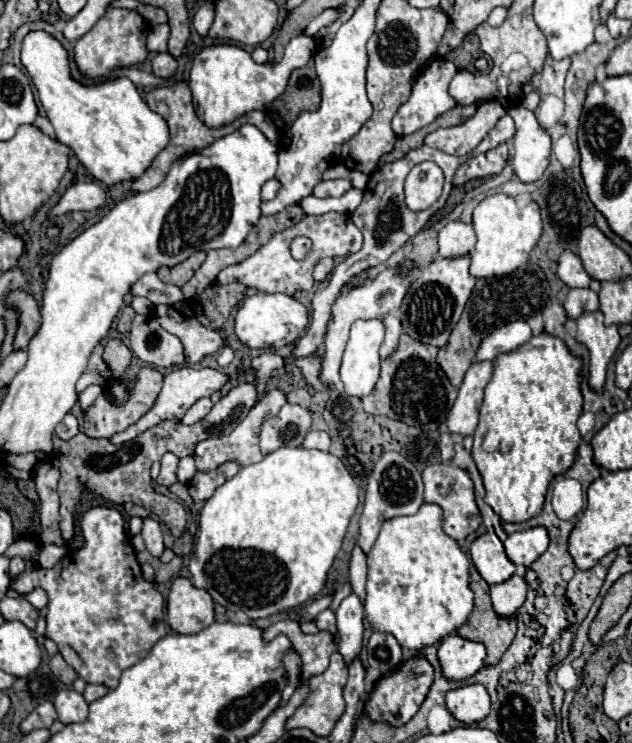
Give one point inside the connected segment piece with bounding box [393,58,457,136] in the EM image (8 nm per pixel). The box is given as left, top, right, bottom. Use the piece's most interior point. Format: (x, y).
(430, 97)

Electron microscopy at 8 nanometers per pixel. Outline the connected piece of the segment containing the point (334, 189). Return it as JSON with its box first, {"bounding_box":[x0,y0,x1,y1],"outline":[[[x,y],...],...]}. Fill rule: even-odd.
{"bounding_box":[313,180,351,198],"outline":[[[323,180],[313,188],[313,196],[329,198],[329,196],[343,196],[351,188],[349,180]]]}

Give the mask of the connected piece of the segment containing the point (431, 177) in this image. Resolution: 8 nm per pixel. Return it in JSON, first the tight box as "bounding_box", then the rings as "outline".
{"bounding_box":[405,164,443,212],"outline":[[[417,164],[405,180],[405,204],[413,212],[427,210],[439,198],[443,188],[443,172],[437,164]]]}

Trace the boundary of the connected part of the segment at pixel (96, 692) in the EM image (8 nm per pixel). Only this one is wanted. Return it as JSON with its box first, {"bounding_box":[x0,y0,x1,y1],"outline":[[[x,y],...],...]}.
{"bounding_box":[83,684,109,702],"outline":[[[87,684],[85,692],[83,692],[83,698],[85,698],[87,702],[93,702],[93,700],[105,696],[107,692],[109,692],[109,690],[107,690],[105,686],[101,686],[101,684]]]}

